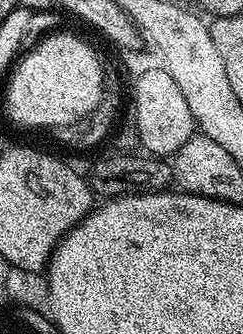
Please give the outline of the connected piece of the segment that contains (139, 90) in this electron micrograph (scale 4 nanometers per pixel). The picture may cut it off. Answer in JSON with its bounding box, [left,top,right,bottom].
[131,68,197,156]

